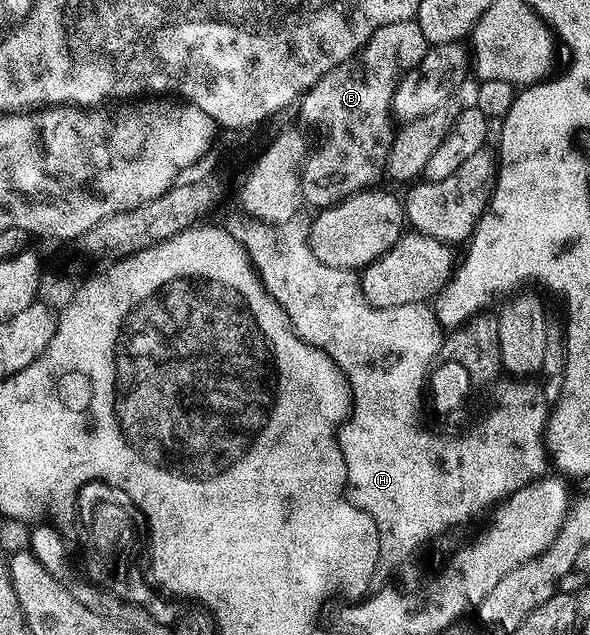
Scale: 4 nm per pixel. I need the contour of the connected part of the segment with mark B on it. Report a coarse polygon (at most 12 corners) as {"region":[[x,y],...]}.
{"region":[[385,24],[298,103],[304,203],[384,181],[391,101],[429,44]]}

